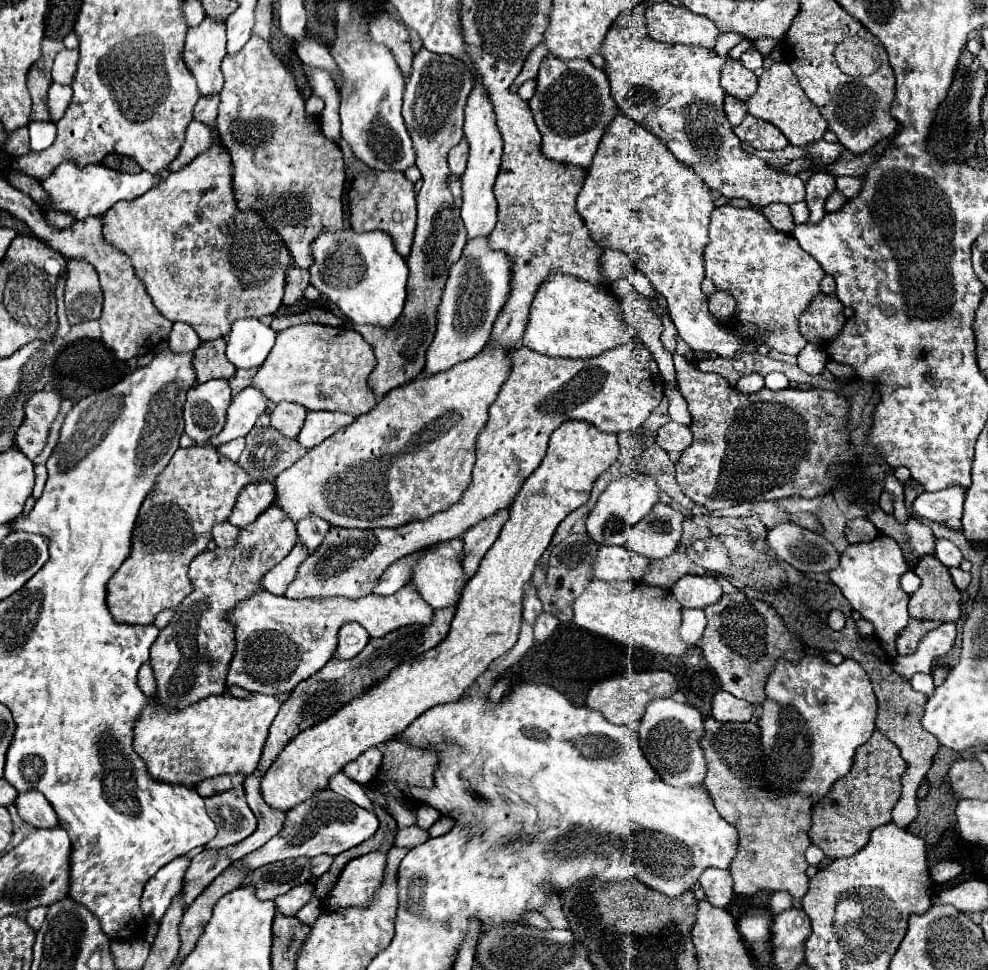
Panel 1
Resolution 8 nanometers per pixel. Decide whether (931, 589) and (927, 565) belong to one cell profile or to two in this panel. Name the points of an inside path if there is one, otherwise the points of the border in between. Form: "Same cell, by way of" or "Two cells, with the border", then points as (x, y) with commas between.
Same cell, by way of (930, 577)

